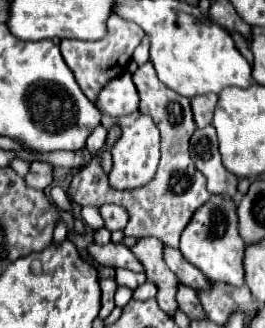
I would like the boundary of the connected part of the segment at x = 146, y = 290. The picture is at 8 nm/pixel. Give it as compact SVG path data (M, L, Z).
M143 283L139 285L135 291L133 291L133 299L135 301L147 301L147 299L153 299L155 297L155 287L153 283Z

